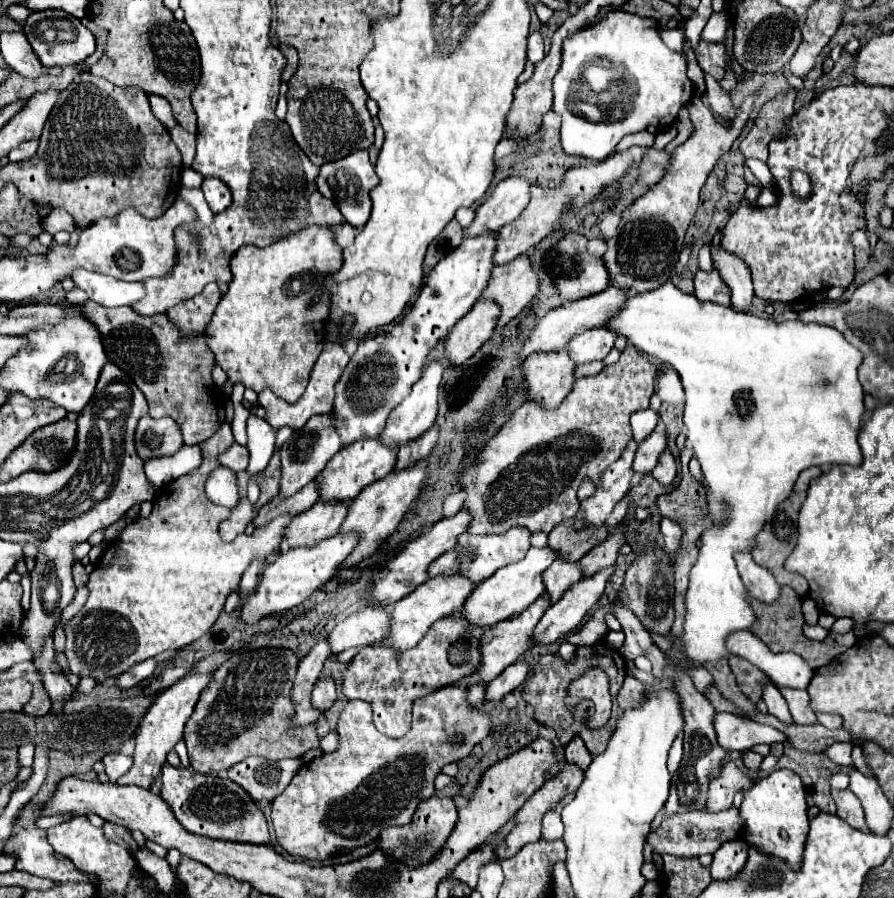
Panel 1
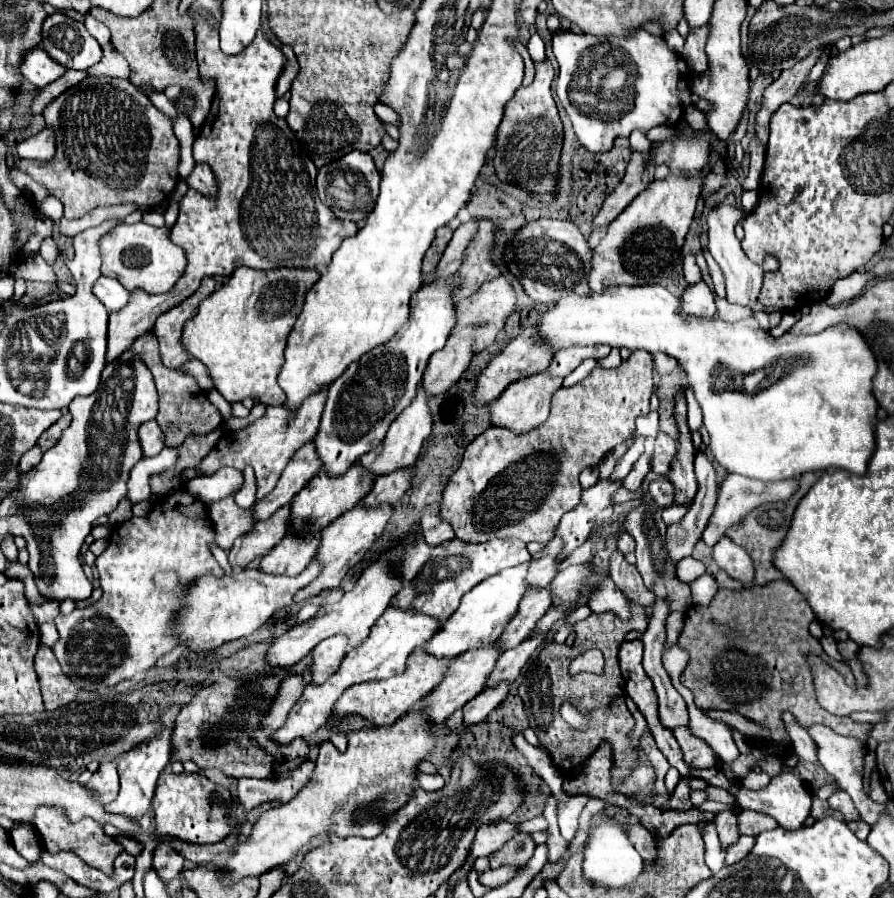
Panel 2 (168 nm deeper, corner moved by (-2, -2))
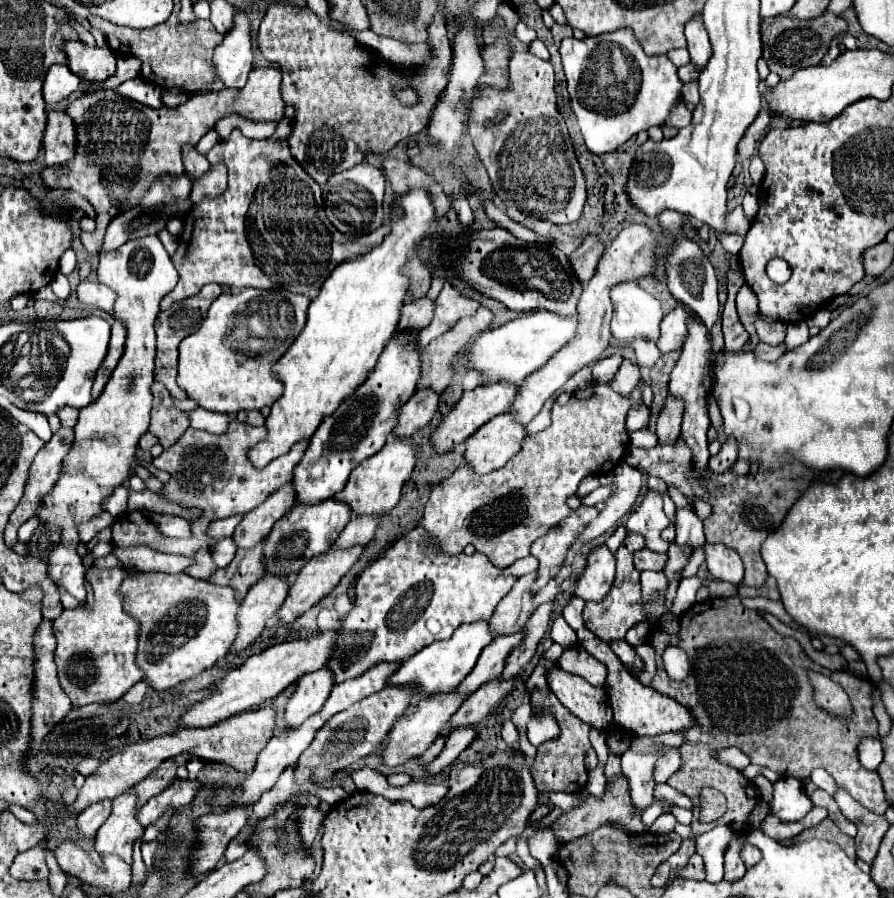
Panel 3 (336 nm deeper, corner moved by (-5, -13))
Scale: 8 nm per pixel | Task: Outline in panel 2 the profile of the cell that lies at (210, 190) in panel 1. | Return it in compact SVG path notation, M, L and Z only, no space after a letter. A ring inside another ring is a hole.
M195 165L193 173L187 179L187 185L193 187L195 191L199 191L201 195L207 195L211 199L217 199L217 179L211 171L209 165Z

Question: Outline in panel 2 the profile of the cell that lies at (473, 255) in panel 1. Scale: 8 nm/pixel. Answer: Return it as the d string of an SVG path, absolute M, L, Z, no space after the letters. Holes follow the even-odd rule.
M453 273L445 279L433 279L429 285L423 285L411 299L407 327L387 343L365 353L359 361L351 363L343 375L329 385L325 411L315 435L317 453L321 455L325 473L333 477L341 475L361 455L377 447L377 443L385 439L389 423L393 423L393 419L411 403L429 357L443 349L457 325L457 305L453 295L461 287L461 279L459 273Z

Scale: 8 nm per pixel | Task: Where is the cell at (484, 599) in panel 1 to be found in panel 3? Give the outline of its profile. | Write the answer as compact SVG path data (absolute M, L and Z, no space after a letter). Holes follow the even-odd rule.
M476 622L476 624L464 624L460 626L452 638L442 640L442 642L434 642L424 646L422 650L418 650L414 656L408 658L408 662L404 660L402 666L392 674L392 678L388 678L388 686L412 686L418 684L420 686L420 694L428 696L428 694L446 694L450 690L456 690L456 686L470 674L470 670L474 668L480 652L484 646L488 646L494 640L494 636L488 630L488 622Z

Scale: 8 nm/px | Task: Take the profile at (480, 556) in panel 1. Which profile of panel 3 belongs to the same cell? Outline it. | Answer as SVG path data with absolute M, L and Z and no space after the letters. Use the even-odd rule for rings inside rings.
M414 528L402 538L398 538L378 560L374 560L356 580L356 600L352 610L344 616L332 654L328 658L326 668L334 674L334 684L340 684L350 678L358 678L366 670L382 662L402 662L416 654L420 648L436 642L448 640L454 630L462 624L488 620L496 608L496 604L508 594L516 578L502 576L502 570L492 566L492 562L484 556L474 552L472 556L444 554L434 548L422 550L426 532L422 528Z

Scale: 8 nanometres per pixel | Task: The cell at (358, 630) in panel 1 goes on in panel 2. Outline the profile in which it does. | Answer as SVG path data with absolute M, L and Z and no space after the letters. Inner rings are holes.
M339 633L321 641L313 649L313 681L311 683L325 683L325 679L333 675L333 671L337 671L347 651L349 651L347 635Z

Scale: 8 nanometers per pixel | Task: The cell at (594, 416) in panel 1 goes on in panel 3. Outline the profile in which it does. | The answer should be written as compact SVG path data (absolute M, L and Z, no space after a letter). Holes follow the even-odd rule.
M592 382L590 386L576 390L568 404L554 404L552 424L538 434L526 436L520 454L508 460L504 468L476 478L476 474L472 474L468 466L460 466L452 476L432 488L432 494L424 506L420 524L430 534L432 544L444 554L460 554L466 544L472 544L478 552L486 554L496 568L508 568L516 560L528 556L530 544L536 538L544 536L552 526L558 526L572 512L566 506L566 498L576 494L580 480L590 474L606 474L620 464L620 458L624 456L630 444L626 430L626 414L636 402L642 402L640 388L636 388L628 398L624 398L616 394L608 382Z

